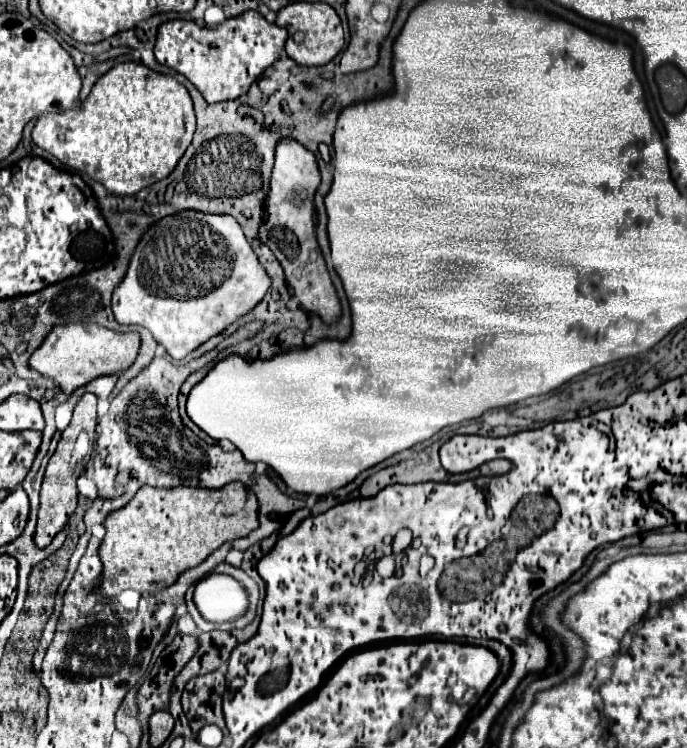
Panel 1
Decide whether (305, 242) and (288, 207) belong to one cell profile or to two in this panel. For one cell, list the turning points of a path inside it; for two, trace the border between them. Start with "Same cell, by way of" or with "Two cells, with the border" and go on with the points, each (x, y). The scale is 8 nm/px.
Same cell, by way of (299, 224)

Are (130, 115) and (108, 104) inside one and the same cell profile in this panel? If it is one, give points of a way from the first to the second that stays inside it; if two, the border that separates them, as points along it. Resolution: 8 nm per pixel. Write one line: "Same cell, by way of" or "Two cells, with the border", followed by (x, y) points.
Same cell, by way of (118, 98)

